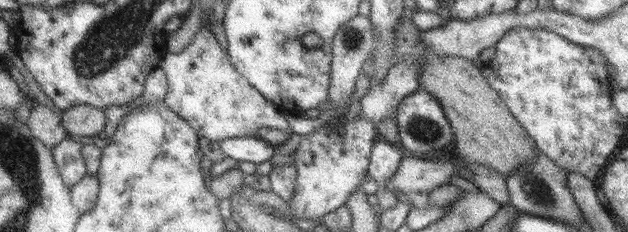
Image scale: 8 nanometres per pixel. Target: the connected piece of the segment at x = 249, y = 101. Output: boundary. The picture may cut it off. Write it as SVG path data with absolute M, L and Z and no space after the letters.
M202 23L199 32L195 34L191 43L179 53L166 54L161 58L158 66L166 75L166 95L162 99L165 108L181 117L195 131L198 138L205 138L211 142L219 142L231 137L253 137L257 129L270 127L283 134L292 134L291 127L287 123L286 111L281 111L273 103L269 103L257 90L233 69L228 60L228 54L220 49L216 36L211 30L210 23Z

